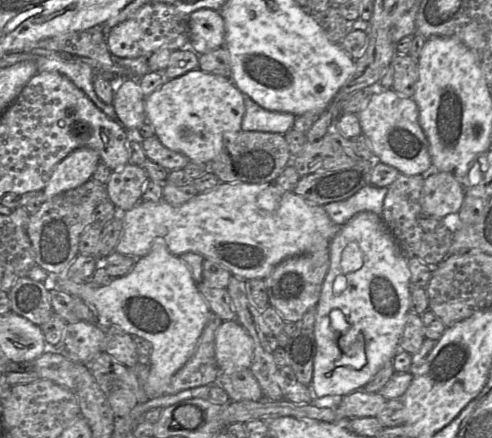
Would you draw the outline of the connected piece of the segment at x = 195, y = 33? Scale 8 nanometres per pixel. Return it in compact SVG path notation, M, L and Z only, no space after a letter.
M203 8L188 18L189 49L202 55L225 45L225 22L219 11Z

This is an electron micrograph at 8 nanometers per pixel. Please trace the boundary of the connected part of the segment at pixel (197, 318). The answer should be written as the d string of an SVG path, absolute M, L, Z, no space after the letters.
M155 244L145 256L135 260L133 268L122 277L115 277L110 285L101 287L91 278L86 282L75 282L67 277L50 276L48 290L58 290L81 298L98 314L97 323L102 328L114 325L132 336L139 336L152 345L150 372L145 385L147 398L162 396L160 389L169 383L172 376L192 357L202 332L210 318L209 306L198 290L187 264L172 254L165 245Z

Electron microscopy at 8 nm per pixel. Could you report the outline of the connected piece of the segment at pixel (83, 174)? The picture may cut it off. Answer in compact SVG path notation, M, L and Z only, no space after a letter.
M80 148L71 152L57 164L42 190L45 201L91 180L99 163L98 153L91 148Z

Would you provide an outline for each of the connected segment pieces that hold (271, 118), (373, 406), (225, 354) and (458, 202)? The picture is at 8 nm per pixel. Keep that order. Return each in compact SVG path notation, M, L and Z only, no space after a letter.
M244 95L244 104L242 131L272 132L285 135L293 127L296 115L292 113L266 110L246 95Z
M353 391L345 395L333 410L339 419L376 417L383 410L386 401L379 392Z
M237 320L223 321L216 330L215 354L220 372L231 374L239 369L249 369L253 351L254 344L251 336Z
M439 171L424 179L422 211L443 219L458 213L465 198L462 183L451 173Z

